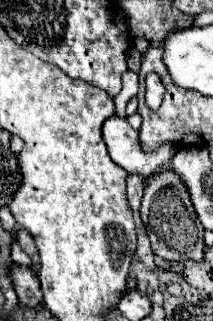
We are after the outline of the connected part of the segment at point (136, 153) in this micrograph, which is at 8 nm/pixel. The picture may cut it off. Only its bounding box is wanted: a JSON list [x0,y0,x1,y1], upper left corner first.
[104,116,178,178]

